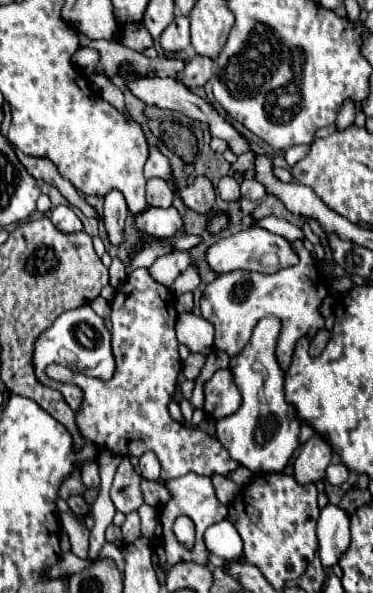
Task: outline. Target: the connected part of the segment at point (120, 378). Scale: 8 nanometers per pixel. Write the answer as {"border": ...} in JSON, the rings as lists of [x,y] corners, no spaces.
{"border":[[[147,268],[133,270],[127,276],[127,280],[123,284],[119,284],[115,298],[111,302],[111,318],[109,320],[111,320],[113,350],[119,350],[117,370],[115,370],[113,378],[107,382],[105,380],[89,380],[89,376],[73,372],[73,370],[59,366],[59,364],[47,366],[47,374],[53,380],[75,384],[81,388],[83,402],[81,402],[81,408],[75,416],[75,424],[77,424],[79,432],[83,434],[83,438],[95,442],[99,448],[113,450],[115,454],[127,456],[127,458],[131,458],[131,456],[141,458],[149,450],[155,452],[155,456],[161,462],[161,478],[165,482],[171,478],[183,476],[187,472],[197,472],[197,474],[207,474],[207,476],[211,476],[213,472],[219,472],[219,474],[227,476],[231,470],[235,470],[235,466],[239,466],[227,454],[227,450],[215,438],[207,436],[199,428],[187,428],[187,426],[181,426],[179,422],[175,422],[167,410],[167,406],[173,398],[175,386],[177,386],[179,370],[182,369],[182,360],[178,352],[179,343],[175,334],[177,317],[178,312],[175,310],[173,294],[163,284],[153,280]]]}

